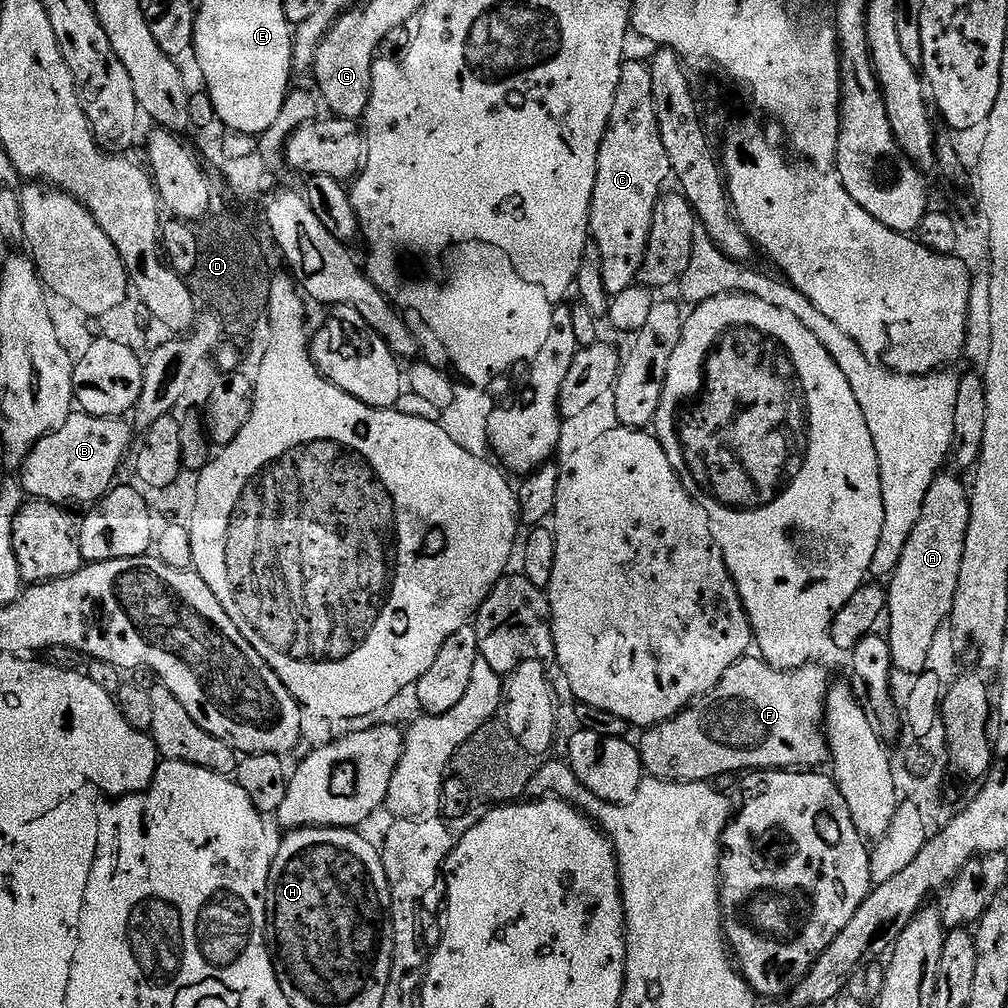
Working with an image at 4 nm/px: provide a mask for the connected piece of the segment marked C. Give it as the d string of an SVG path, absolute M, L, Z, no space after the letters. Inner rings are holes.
M625 59L614 110L610 110L610 122L598 150L592 205L588 207L590 240L598 246L600 255L600 283L606 286L609 297L622 294L622 290L637 283L650 240L654 206L665 191L664 183L672 179L670 158L666 158L659 130L650 70L643 59Z

